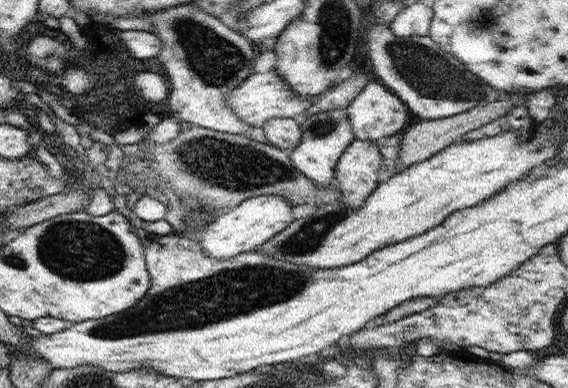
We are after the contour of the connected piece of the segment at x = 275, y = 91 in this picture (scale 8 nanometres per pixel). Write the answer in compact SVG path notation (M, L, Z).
M275 69L267 71L267 73L255 73L253 71L235 91L229 93L227 106L233 109L233 112L235 112L241 120L245 120L251 127L262 127L263 122L270 117L281 116L292 118L295 117L295 115L303 113L303 111L307 110L321 96L321 94L311 97L299 96L299 94L289 86L289 82Z

